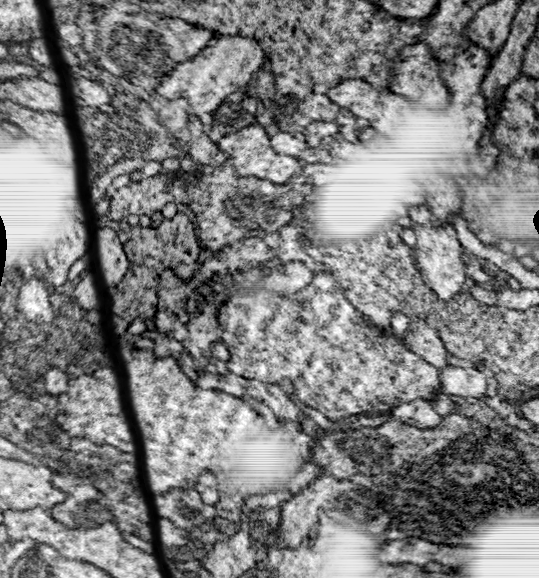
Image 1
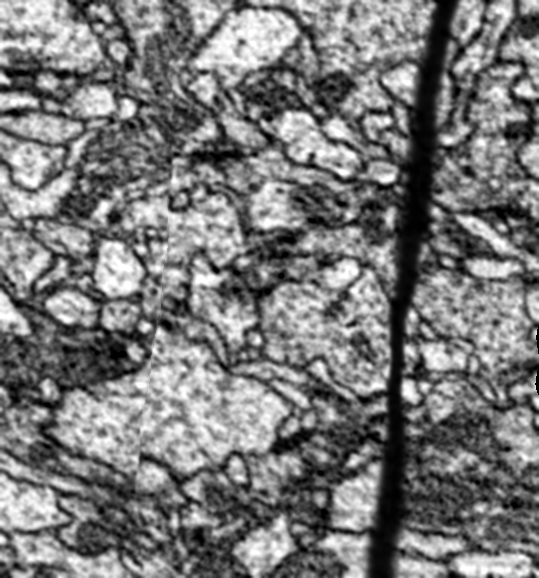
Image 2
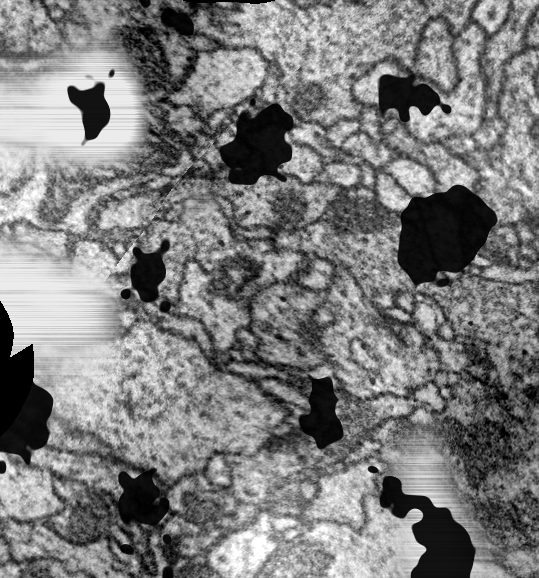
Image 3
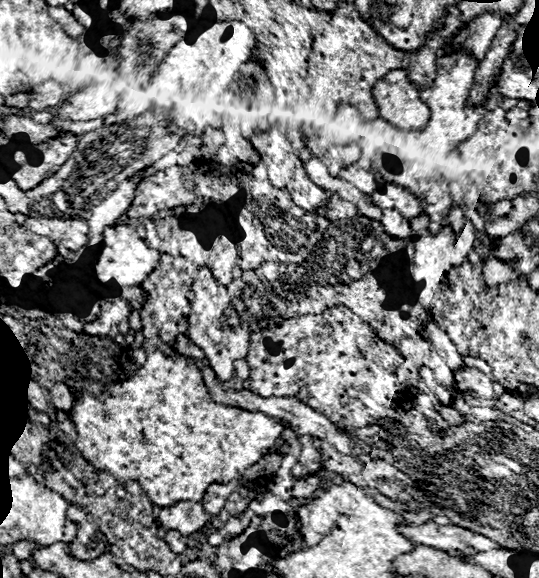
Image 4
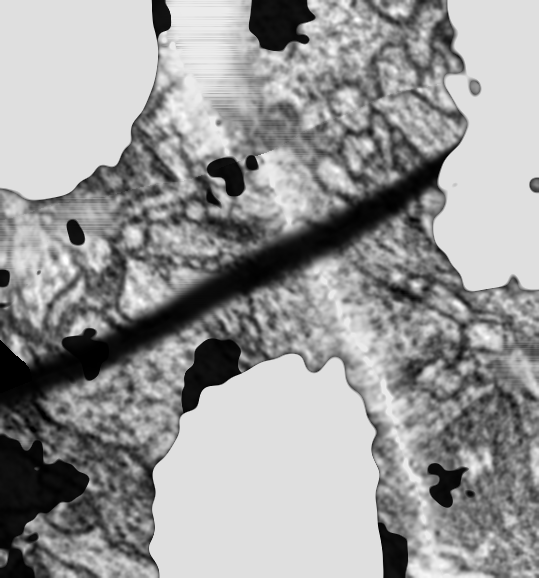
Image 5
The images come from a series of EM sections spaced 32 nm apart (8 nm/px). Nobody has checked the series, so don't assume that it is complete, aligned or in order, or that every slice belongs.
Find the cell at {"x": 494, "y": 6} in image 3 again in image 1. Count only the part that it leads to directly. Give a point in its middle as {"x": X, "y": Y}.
{"x": 490, "y": 28}

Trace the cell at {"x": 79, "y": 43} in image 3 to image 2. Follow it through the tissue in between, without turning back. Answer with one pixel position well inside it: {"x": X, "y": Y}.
{"x": 117, "y": 49}

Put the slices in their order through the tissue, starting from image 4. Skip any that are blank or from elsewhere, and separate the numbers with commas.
4, 5, 1, 2, 3

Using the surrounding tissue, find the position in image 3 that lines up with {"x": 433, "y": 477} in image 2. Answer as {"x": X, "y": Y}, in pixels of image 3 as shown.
{"x": 467, "y": 500}

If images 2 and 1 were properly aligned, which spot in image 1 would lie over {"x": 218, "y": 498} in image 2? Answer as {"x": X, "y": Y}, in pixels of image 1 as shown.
{"x": 189, "y": 514}

